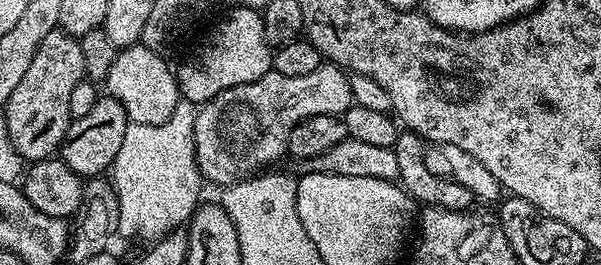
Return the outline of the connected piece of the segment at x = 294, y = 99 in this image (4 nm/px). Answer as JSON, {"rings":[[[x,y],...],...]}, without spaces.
{"rings":[[[322,62],[315,73],[307,77],[283,77],[278,71],[270,70],[259,81],[247,85],[235,85],[216,95],[211,101],[197,107],[195,133],[193,134],[193,152],[197,155],[197,169],[202,180],[225,185],[231,177],[249,177],[262,169],[269,169],[273,162],[289,150],[291,129],[316,115],[344,116],[348,107],[354,106],[353,90],[349,84],[350,76],[342,68],[328,62]]]}

